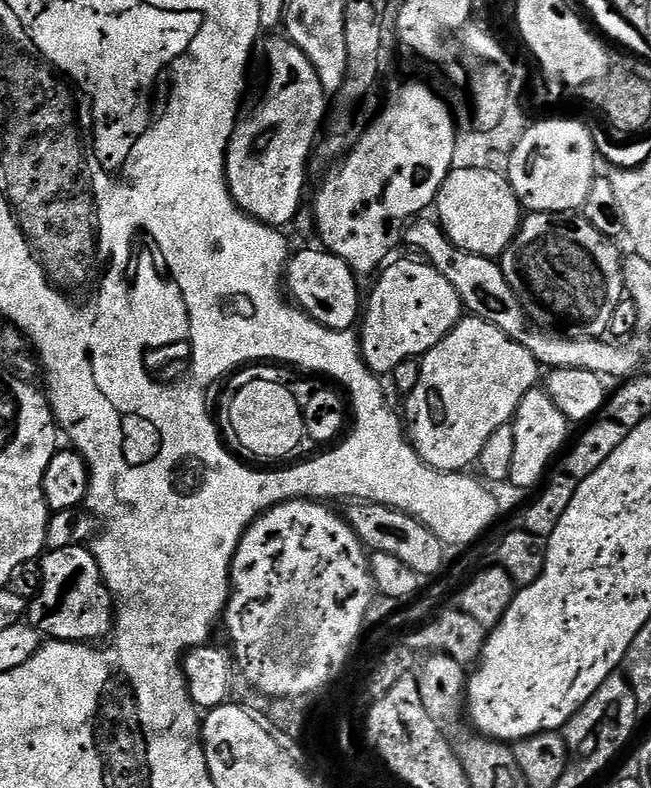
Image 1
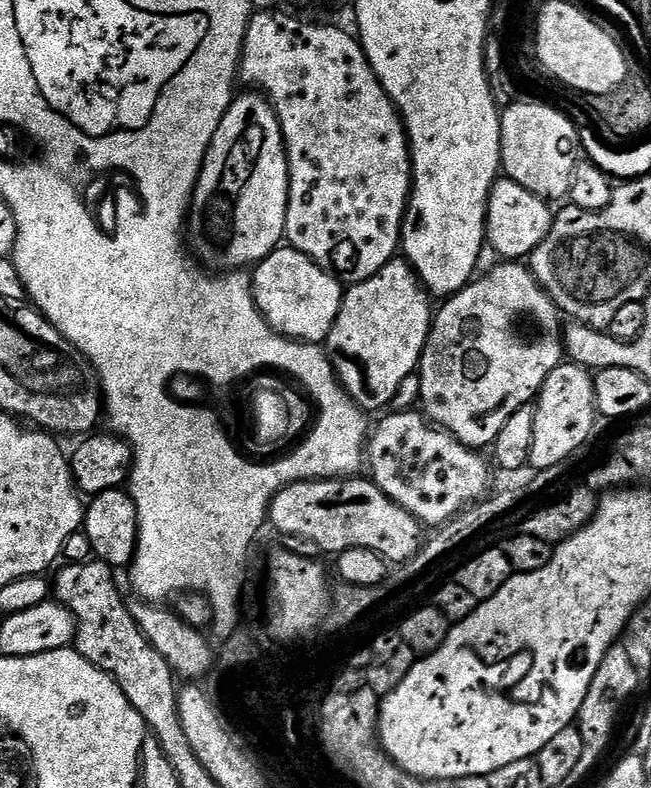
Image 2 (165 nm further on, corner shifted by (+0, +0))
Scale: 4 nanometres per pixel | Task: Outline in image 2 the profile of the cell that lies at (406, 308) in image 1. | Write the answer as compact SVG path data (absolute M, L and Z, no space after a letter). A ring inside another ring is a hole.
M393 258L386 266L382 266L382 270L378 270L378 274L366 278L360 284L351 285L345 291L338 318L326 341L326 351L337 380L348 391L348 397L365 413L373 414L384 407L387 409L404 379L419 369L420 355L424 352L428 332L432 328L434 304L432 308L431 302L428 289L420 283L412 265L404 258Z

